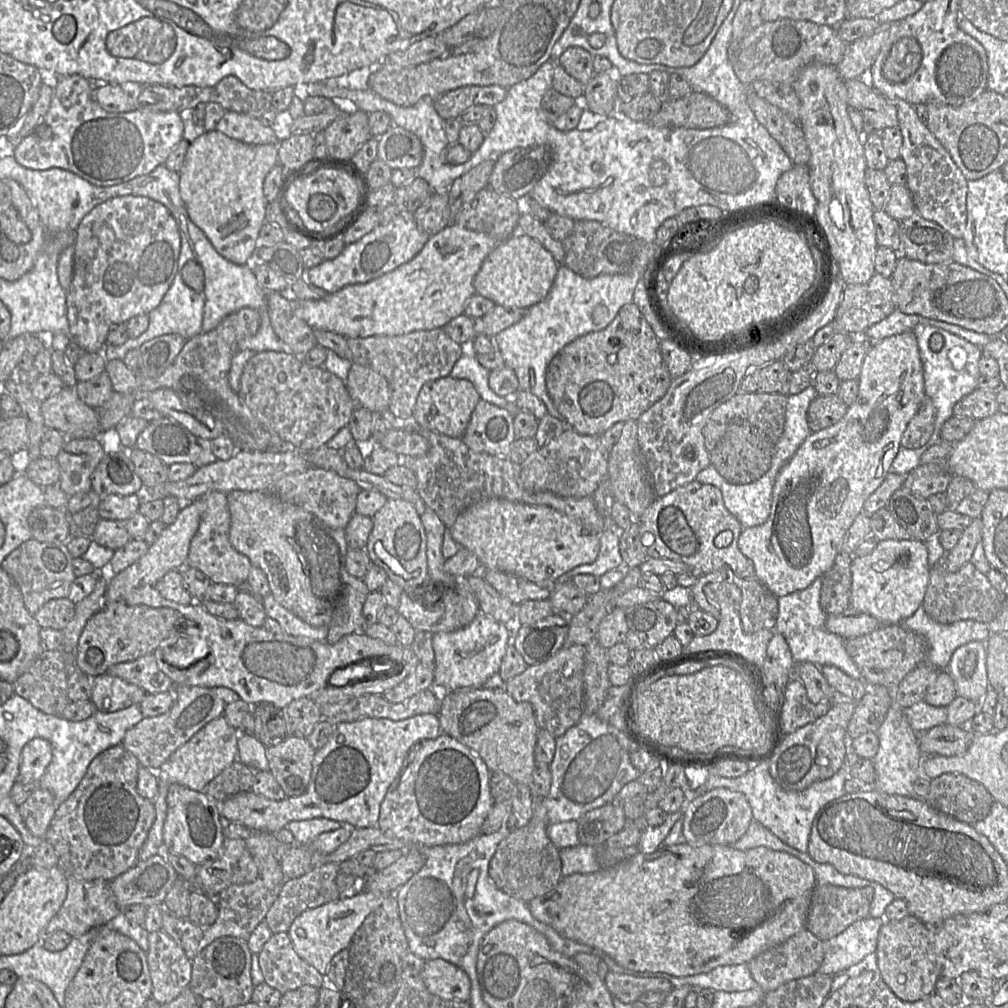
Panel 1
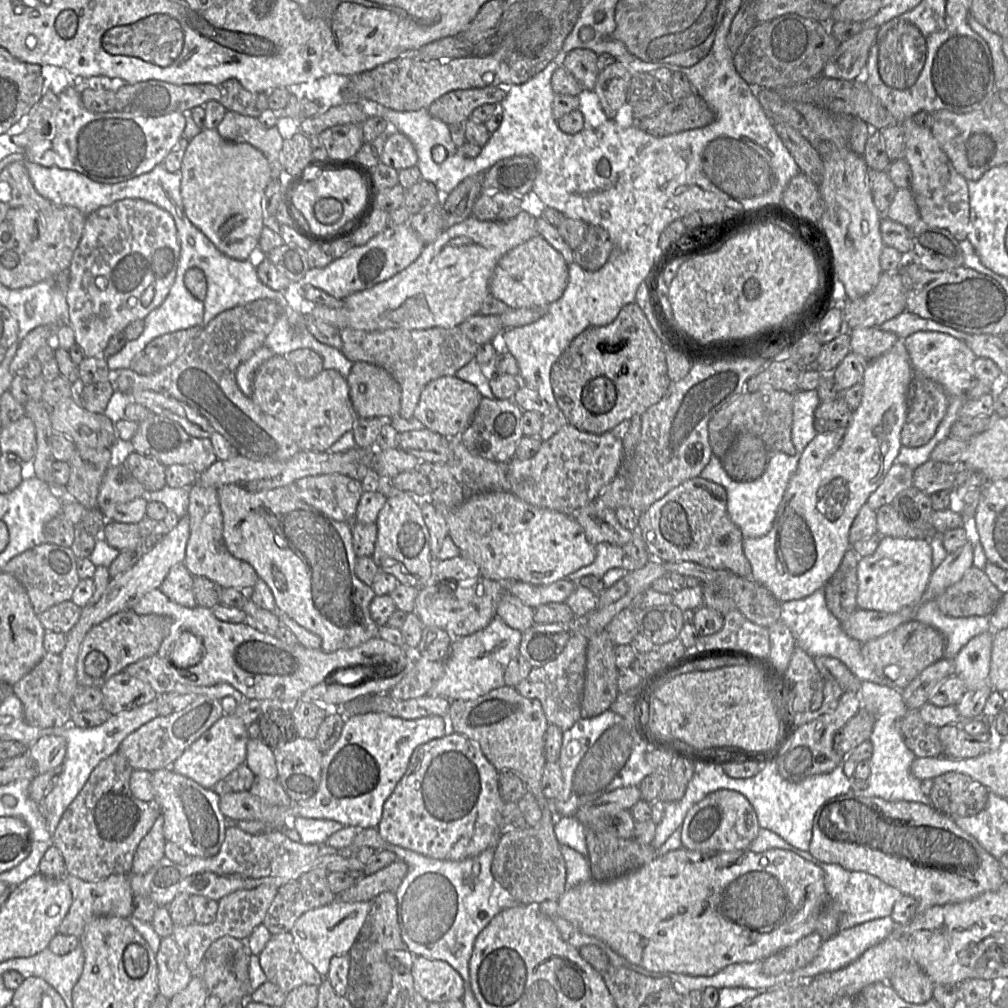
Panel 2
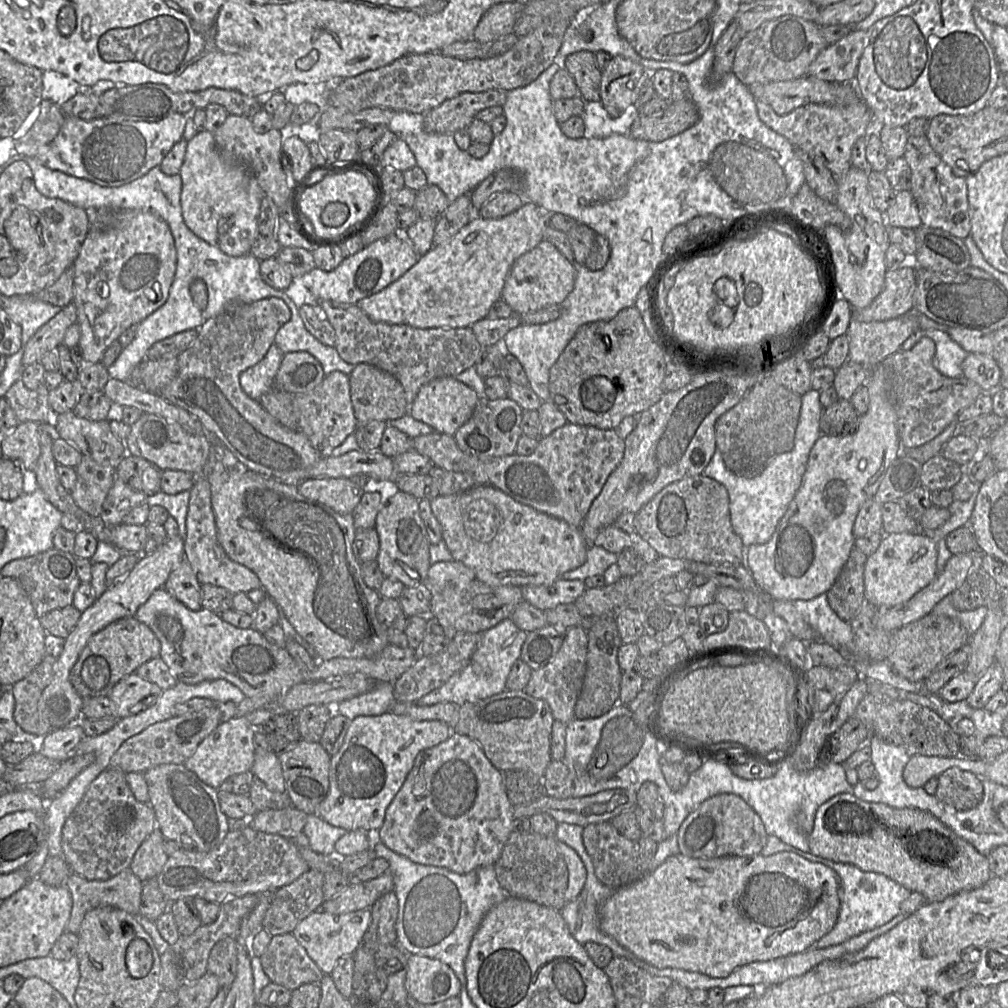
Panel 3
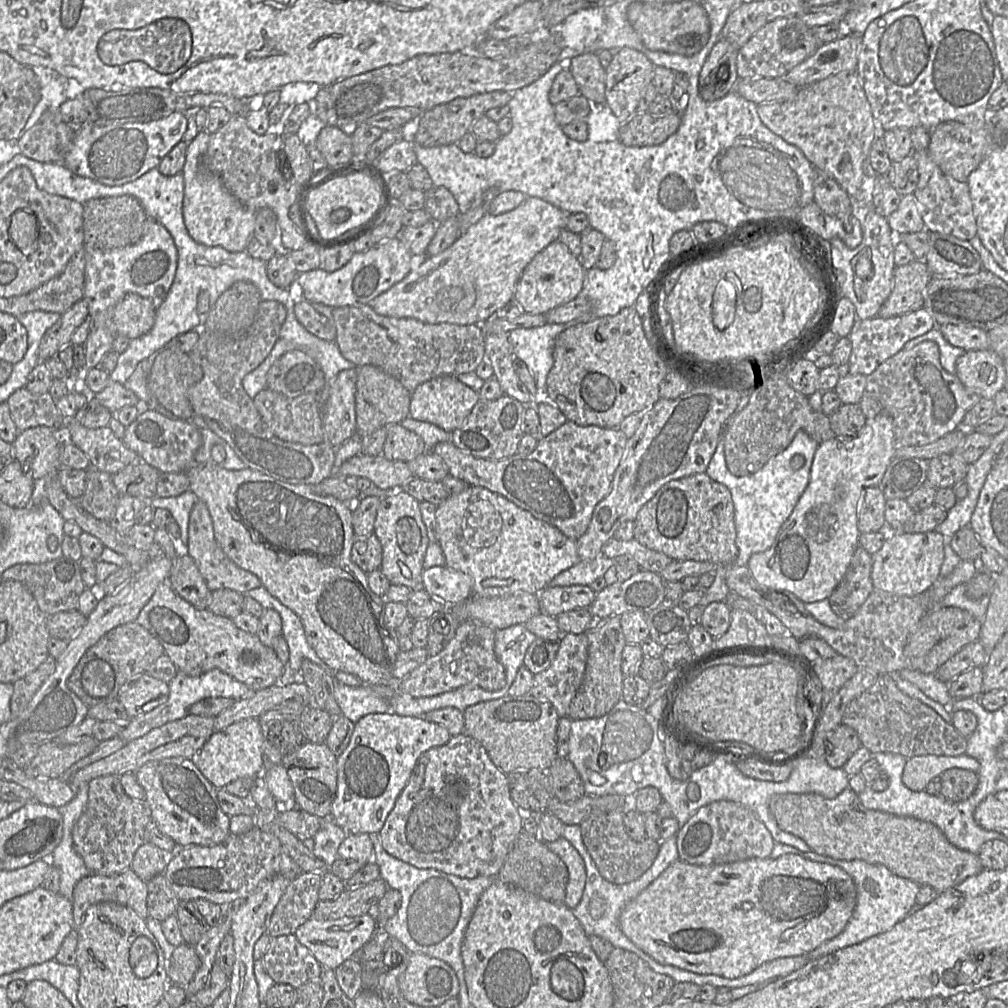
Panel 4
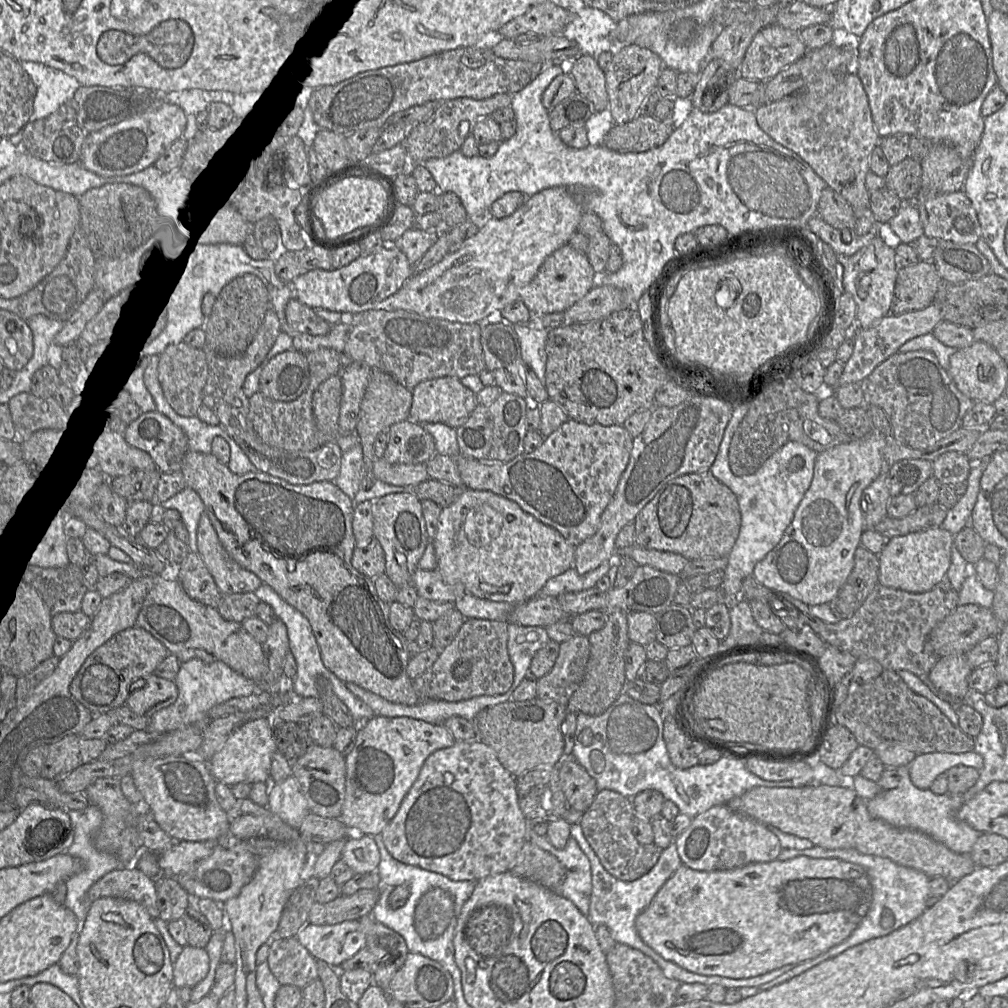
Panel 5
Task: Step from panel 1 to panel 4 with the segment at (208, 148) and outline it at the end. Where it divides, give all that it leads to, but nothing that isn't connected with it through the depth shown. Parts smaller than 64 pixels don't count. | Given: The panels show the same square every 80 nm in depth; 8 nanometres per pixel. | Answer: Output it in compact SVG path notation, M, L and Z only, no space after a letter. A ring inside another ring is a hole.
M199 131L187 146L182 170L184 224L189 235L197 243L222 247L230 252L245 251L254 234L256 211L247 208L225 188L218 176L204 168L203 155L207 150L210 135L207 131Z

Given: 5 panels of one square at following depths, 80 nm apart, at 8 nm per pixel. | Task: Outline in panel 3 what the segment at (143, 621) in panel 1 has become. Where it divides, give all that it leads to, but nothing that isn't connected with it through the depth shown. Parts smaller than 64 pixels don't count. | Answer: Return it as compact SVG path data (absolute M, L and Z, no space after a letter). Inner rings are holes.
M135 617L119 619L94 634L70 672L70 681L82 698L108 696L125 676L142 664L159 657L161 643L153 631Z

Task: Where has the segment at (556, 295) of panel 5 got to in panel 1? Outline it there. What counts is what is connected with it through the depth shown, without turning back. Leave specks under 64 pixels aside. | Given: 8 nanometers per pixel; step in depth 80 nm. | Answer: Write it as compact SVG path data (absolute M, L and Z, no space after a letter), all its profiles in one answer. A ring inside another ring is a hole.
M517 230L489 253L473 280L476 294L503 307L525 308L543 300L549 293L559 264L536 239Z

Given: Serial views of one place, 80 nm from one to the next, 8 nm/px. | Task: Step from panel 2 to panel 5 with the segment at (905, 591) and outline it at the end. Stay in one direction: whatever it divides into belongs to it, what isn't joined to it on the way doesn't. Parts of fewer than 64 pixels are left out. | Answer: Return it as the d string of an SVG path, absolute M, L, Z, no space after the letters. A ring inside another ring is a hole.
M937 527L887 540L878 555L880 564L878 583L911 593L930 591L946 578L951 564L954 536L942 527Z

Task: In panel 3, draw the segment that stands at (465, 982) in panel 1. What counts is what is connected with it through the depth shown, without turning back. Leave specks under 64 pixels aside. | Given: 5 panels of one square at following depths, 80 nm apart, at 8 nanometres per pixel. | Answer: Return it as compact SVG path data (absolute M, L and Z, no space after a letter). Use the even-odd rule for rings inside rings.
M409 954L405 988L416 1001L436 1004L459 996L461 983L454 971L442 961Z

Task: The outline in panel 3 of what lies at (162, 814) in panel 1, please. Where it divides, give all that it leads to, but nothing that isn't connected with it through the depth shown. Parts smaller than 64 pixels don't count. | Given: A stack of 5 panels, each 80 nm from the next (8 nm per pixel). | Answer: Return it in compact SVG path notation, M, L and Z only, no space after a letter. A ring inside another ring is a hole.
M234 716L228 720L223 720L183 764L194 772L202 782L218 790L228 778L251 771L256 749L254 734L255 728L246 717ZM156 827L136 850L129 868L142 882L156 878L167 862L169 856L164 851L164 839Z

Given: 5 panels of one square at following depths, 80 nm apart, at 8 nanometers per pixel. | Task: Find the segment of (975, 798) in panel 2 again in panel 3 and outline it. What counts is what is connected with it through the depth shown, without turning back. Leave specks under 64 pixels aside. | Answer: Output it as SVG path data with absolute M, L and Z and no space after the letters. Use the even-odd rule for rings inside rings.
M950 768L938 776L936 798L957 811L969 811L983 799L983 784L969 771Z

